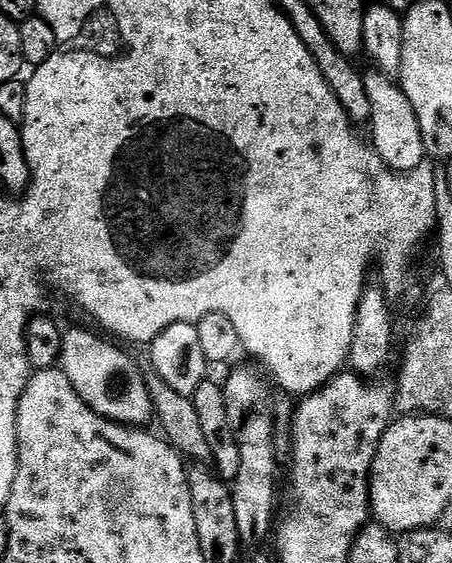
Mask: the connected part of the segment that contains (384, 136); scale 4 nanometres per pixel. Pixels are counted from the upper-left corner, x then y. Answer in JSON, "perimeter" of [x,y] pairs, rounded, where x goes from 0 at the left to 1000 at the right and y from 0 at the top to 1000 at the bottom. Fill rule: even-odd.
{"perimeter":[[[836,126],[819,128],[805,131],[805,140],[812,176],[821,176],[825,213],[816,217],[812,229],[814,234],[825,234],[823,261],[856,298],[872,300],[876,307],[907,307],[927,298],[945,279],[936,233],[927,233],[927,211],[918,211],[918,190],[909,190],[909,176],[900,176],[872,139]]]}

